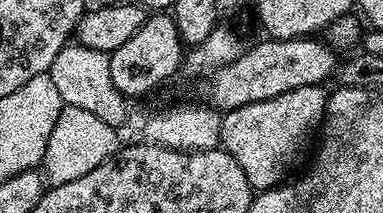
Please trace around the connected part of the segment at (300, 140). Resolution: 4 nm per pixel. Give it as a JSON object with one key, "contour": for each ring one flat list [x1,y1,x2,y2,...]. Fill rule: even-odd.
{"contour":[[323,85,297,87,297,91,285,91,285,95,261,99,261,103,226,110,225,123,220,127,221,145,241,163,241,171,245,171,252,190,274,189,288,176,286,173,306,147,307,140,314,138,323,124,329,96,325,90]]}

